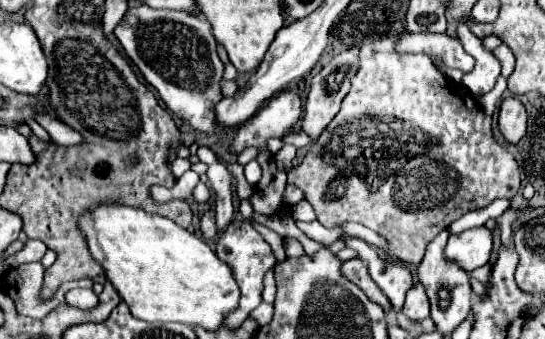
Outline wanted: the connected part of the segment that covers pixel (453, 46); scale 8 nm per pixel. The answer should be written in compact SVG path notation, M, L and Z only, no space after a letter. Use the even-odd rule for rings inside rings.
M401 34L399 36L399 52L423 52L429 56L439 56L449 68L459 68L461 72L469 72L473 68L473 58L463 50L459 38L451 38L449 34Z

